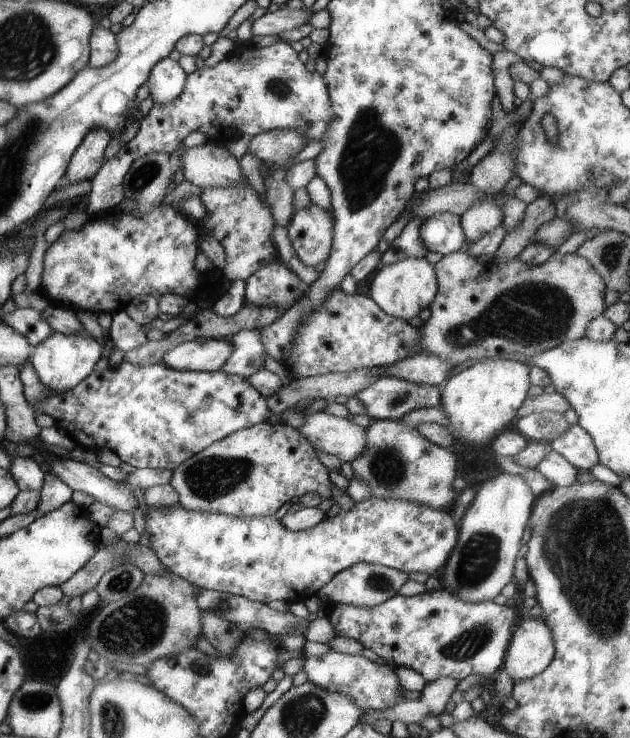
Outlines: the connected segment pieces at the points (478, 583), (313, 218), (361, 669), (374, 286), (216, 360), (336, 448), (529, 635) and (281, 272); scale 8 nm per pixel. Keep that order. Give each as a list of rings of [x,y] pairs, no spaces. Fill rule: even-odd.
[[[503,472],[479,484],[475,494],[461,517],[456,543],[437,574],[440,584],[443,580],[441,589],[472,603],[491,601],[512,580],[515,553],[537,497],[521,475]]]
[[[309,203],[307,208],[294,210],[286,229],[301,264],[314,267],[326,260],[332,243],[333,221],[330,206],[325,210]]]
[[[327,651],[319,656],[303,657],[301,668],[311,684],[330,693],[343,693],[355,698],[356,706],[362,711],[382,711],[405,700],[405,689],[397,681],[393,672],[395,668],[385,664],[375,665],[360,655]]]
[[[425,257],[402,258],[378,269],[367,289],[367,296],[373,299],[385,314],[405,322],[423,308],[428,308],[436,293],[435,271]]]
[[[196,339],[185,341],[170,348],[163,356],[161,362],[169,368],[178,371],[217,371],[227,360],[233,350],[231,340],[206,339],[205,342],[198,342]]]
[[[315,411],[300,426],[301,434],[314,448],[338,459],[351,462],[361,456],[366,445],[365,429],[350,418]]]
[[[523,620],[511,633],[501,670],[505,670],[513,681],[523,680],[535,676],[550,663],[554,655],[554,640],[549,627],[541,620]]]
[[[277,259],[244,280],[244,306],[271,307],[284,311],[304,291],[304,285],[286,264]]]

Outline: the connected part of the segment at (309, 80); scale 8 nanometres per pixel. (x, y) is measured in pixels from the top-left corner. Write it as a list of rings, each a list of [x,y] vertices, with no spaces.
[[[276,42],[265,47],[243,44],[215,66],[203,65],[188,74],[177,98],[151,105],[133,138],[119,147],[113,157],[104,160],[92,176],[84,212],[95,215],[114,207],[124,198],[122,178],[137,158],[150,152],[172,157],[177,142],[194,130],[217,134],[225,128],[235,128],[241,134],[253,136],[271,129],[297,129],[307,144],[318,140],[325,130],[330,119],[329,107],[323,77],[316,71],[308,72],[289,43]]]

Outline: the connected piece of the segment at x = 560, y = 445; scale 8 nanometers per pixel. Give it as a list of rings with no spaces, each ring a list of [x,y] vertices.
[[[569,425],[549,446],[579,472],[589,471],[598,463],[591,437],[579,425]]]

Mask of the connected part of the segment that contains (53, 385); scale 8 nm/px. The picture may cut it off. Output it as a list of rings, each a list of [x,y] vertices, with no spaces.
[[[51,331],[41,342],[38,342],[32,350],[28,362],[33,367],[39,382],[46,388],[46,393],[62,393],[73,388],[80,380],[83,380],[95,366],[104,350],[95,338],[87,331],[79,331],[74,335],[64,335]]]

